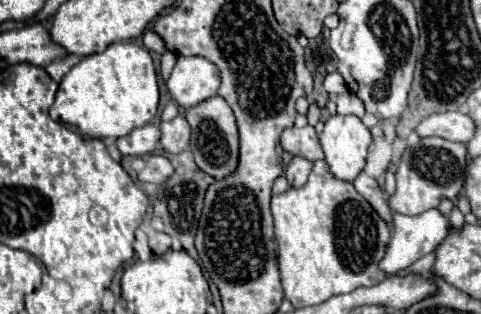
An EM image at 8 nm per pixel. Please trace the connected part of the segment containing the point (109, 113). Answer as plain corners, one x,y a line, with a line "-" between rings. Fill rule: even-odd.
115,42
105,52
83,58
59,82
51,118
91,138
121,138
149,124
159,106
157,72
151,54
133,42

